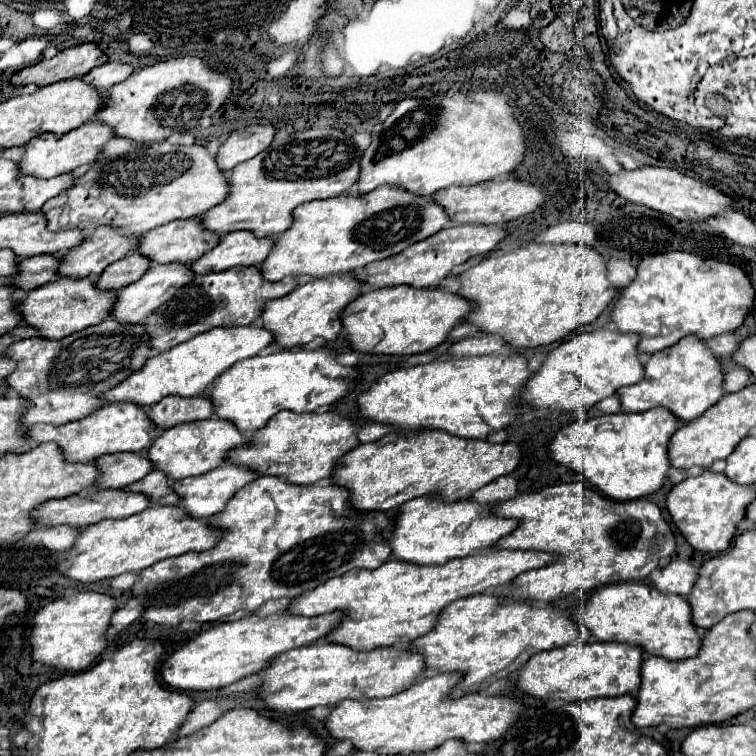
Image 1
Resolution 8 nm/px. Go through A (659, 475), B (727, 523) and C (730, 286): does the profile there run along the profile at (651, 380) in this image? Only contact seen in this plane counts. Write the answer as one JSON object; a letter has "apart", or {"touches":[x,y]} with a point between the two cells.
{"A":{"touches":[655,407]},"B":"apart","C":{"touches":[679,341]}}

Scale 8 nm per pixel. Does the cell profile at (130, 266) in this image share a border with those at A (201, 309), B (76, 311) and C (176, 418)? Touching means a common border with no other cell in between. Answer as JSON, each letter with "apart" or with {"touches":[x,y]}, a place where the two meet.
{"A":"apart","B":{"touches":[103,290]},"C":"apart"}

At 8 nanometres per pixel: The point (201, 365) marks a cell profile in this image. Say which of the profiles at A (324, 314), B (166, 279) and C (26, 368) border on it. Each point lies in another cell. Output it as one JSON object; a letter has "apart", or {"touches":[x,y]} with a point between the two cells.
{"A":{"touches":[267,330]},"B":"apart","C":{"touches":[122,380]}}

